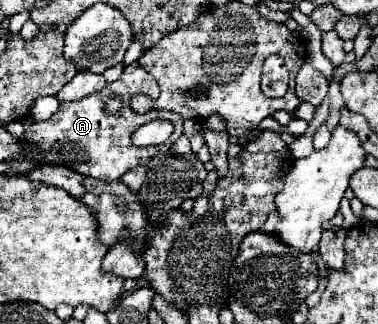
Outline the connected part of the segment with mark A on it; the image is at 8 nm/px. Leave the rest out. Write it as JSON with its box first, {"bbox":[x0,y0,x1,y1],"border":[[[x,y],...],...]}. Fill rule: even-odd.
{"bbox":[21,62,183,182],"border":[[[137,62],[125,66],[123,76],[117,82],[109,82],[101,92],[85,96],[81,100],[75,100],[73,104],[59,104],[59,110],[45,122],[37,122],[31,118],[25,118],[25,134],[21,140],[35,140],[41,148],[47,148],[47,162],[49,164],[63,164],[79,174],[93,176],[103,182],[119,180],[125,172],[145,164],[157,148],[135,148],[129,142],[129,136],[145,122],[153,118],[167,118],[173,122],[175,132],[171,136],[171,142],[175,142],[181,136],[183,130],[183,116],[169,112],[169,110],[149,110],[147,114],[139,114],[129,108],[129,100],[135,94],[147,94],[151,98],[159,98],[159,84],[157,80],[145,72]],[[111,94],[119,94],[123,98],[123,114],[119,116],[107,116],[103,112],[103,104]]]}

